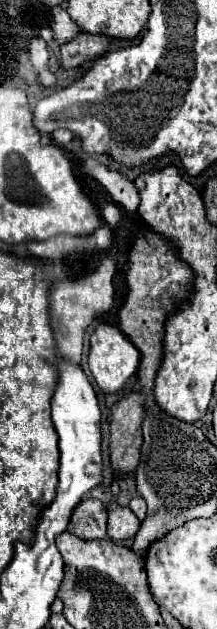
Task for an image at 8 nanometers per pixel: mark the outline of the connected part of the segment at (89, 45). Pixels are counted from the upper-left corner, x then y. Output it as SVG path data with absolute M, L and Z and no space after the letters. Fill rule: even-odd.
M81 32L73 42L61 46L63 54L61 54L59 64L65 70L73 70L73 68L79 68L81 64L85 64L87 60L101 56L107 50L109 50L109 38Z

